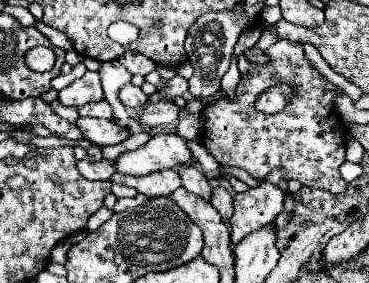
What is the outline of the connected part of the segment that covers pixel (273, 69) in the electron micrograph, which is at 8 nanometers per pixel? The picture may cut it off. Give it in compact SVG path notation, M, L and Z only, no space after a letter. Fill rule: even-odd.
M277 41L271 45L265 55L269 57L267 65L255 65L249 63L247 73L241 75L241 81L235 89L235 97L217 97L211 101L201 117L203 117L203 131L201 131L201 143L209 149L209 153L219 161L219 165L229 165L229 167L239 167L247 171L251 177L261 181L267 173L271 173L277 167L285 169L285 181L297 179L301 185L307 187L317 187L325 189L329 193L343 193L347 189L347 181L341 177L339 167L345 163L345 139L347 139L347 129L341 123L339 117L335 117L335 99L337 95L343 93L341 87L329 83L315 67L313 63L305 57L303 47L299 43L291 41ZM279 83L291 85L293 94L288 96L291 105L287 109L281 109L279 113L263 113L255 109L255 101L259 99L261 93L265 93L269 87L275 87Z

